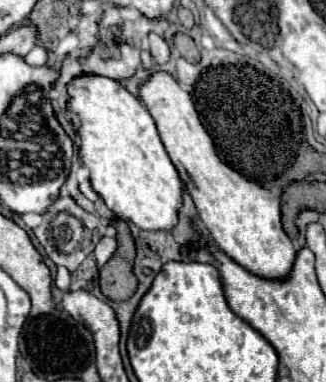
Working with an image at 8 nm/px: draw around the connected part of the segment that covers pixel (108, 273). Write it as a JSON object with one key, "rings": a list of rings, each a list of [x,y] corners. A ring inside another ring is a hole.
{"rings":[[[113,218],[109,224],[117,228],[117,252],[107,264],[99,268],[99,288],[101,294],[113,302],[127,300],[137,290],[137,278],[133,276],[135,244],[129,226],[121,218]]]}

